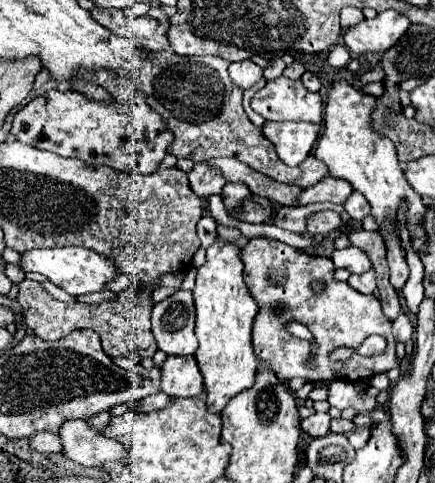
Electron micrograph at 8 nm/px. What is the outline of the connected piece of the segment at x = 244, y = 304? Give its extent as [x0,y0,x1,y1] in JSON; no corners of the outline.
[194,238,258,412]

